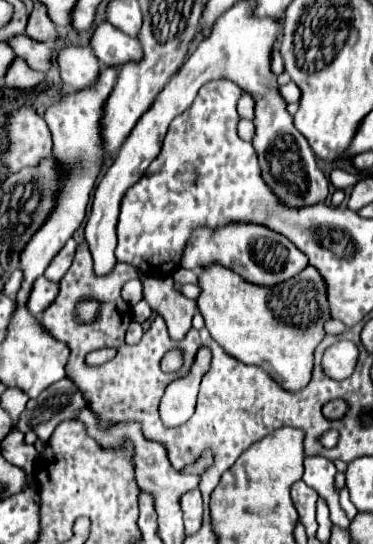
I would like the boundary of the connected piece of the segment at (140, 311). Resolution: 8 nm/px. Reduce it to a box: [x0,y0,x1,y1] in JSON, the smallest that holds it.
[134,301,152,323]

